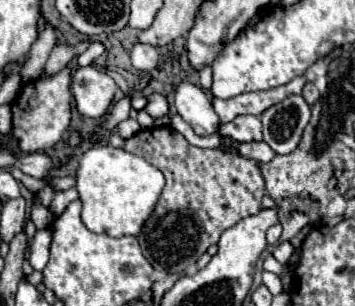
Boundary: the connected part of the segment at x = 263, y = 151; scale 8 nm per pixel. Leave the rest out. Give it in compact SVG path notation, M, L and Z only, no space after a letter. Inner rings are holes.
M234 142L232 146L240 156L256 160L256 162L270 162L274 158L274 150L266 142Z

